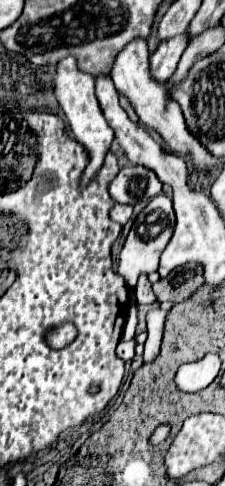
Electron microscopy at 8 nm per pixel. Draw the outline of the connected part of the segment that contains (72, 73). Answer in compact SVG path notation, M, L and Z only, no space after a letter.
M65 57L59 61L57 65L57 73L55 73L55 97L69 121L69 127L75 135L75 139L85 147L87 155L89 155L89 163L87 167L83 169L83 177L79 179L79 187L87 187L91 183L91 179L99 173L99 169L103 167L103 161L111 149L111 143L113 143L113 129L107 125L105 117L103 117L103 111L99 107L99 101L97 101L97 95L95 95L95 79L89 75L89 73L83 73L77 69L77 61L75 57Z

